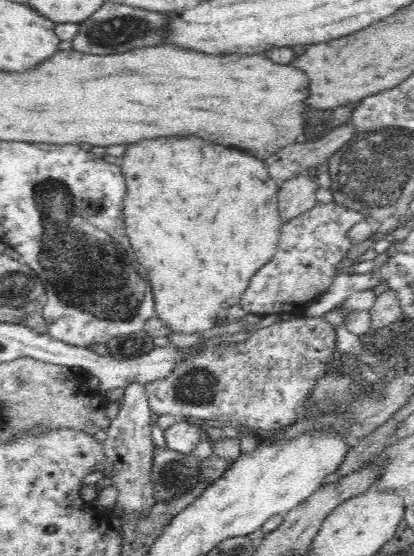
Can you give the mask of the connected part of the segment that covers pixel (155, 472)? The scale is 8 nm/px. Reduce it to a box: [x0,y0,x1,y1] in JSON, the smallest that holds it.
[151,449,201,502]

